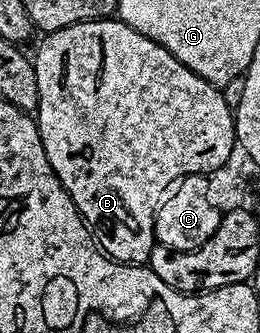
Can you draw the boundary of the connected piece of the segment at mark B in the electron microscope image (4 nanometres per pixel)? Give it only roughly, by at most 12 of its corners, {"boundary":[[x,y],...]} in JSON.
{"boundary":[[120,19],[40,39],[35,120],[101,252],[235,142],[218,86]]}

